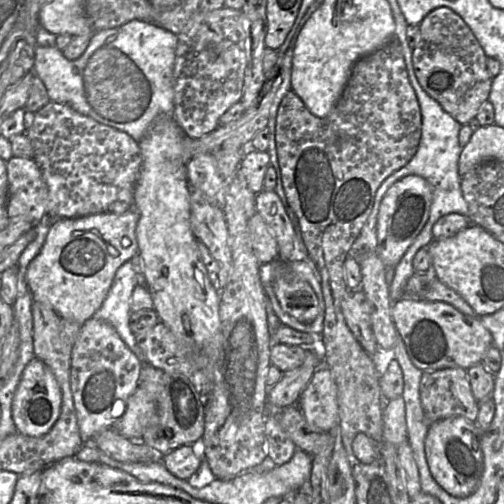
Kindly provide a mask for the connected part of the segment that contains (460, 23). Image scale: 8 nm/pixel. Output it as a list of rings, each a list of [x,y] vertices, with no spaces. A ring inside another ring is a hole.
[[[440,7],[428,13],[419,29],[420,40],[412,52],[419,84],[459,124],[468,124],[489,98],[494,77],[487,68],[488,57],[468,25],[449,8]]]

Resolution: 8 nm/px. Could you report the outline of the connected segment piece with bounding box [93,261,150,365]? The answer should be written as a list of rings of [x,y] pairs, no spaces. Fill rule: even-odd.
[[[125,262],[116,271],[109,293],[93,317],[111,324],[142,364],[150,365],[130,328],[131,297],[136,285],[133,266],[131,262]]]

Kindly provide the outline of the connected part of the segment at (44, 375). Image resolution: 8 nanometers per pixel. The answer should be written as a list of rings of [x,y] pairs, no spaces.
[[[34,357],[25,367],[12,401],[12,415],[17,431],[40,437],[50,431],[57,421],[62,404],[62,392],[49,366]]]

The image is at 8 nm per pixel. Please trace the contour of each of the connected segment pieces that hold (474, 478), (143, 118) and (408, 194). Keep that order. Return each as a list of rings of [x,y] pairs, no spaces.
[[[462,416],[443,419],[429,426],[425,454],[430,472],[435,481],[455,497],[471,495],[480,483],[484,469],[480,432],[475,422]]]
[[[131,20],[117,28],[94,31],[91,34],[90,43],[87,49],[78,59],[75,60],[66,59],[62,51],[55,47],[56,37],[56,35],[48,32],[42,26],[40,26],[37,33],[38,46],[35,51],[34,61],[34,74],[38,76],[44,83],[50,101],[65,104],[75,111],[79,112],[80,114],[88,116],[103,125],[110,126],[117,130],[125,132],[137,143],[139,143],[139,141],[143,138],[143,136],[146,134],[149,127],[152,125],[156,118],[161,115],[174,117],[173,68],[178,43],[177,35],[153,22],[147,22],[143,20]]]
[[[407,175],[385,193],[377,219],[377,254],[386,267],[394,268],[426,224],[432,203],[432,188],[418,175]]]

